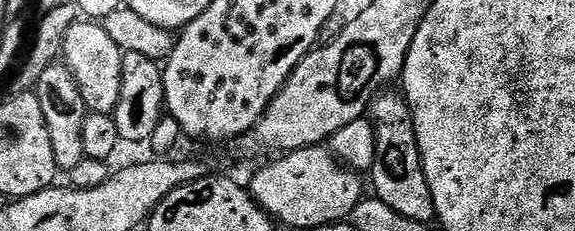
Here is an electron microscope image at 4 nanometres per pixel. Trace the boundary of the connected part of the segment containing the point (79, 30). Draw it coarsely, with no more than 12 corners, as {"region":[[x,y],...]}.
{"region":[[78,22],[61,56],[88,113],[114,113],[123,53],[102,23]]}

